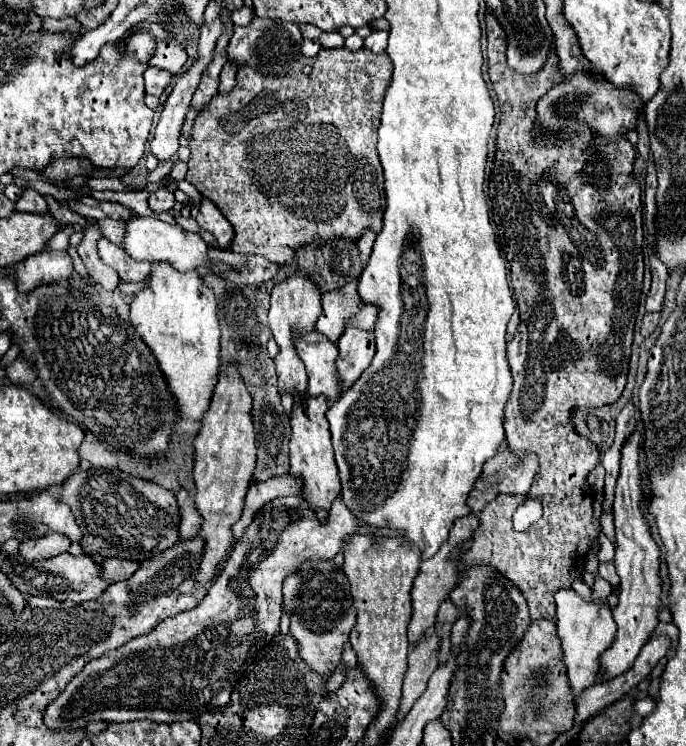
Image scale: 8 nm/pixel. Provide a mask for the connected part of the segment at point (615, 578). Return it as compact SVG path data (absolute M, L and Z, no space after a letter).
M613 561L599 565L599 575L601 575L603 579L607 579L607 581L611 583L611 587L613 587L613 589L617 589L617 585L619 585L619 575L617 575L617 571L615 571Z

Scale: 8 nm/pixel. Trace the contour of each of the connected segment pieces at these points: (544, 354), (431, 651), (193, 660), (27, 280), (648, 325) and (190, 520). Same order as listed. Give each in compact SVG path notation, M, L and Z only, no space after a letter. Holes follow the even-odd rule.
M487 11L487 73L489 79L493 83L493 91L497 95L499 107L501 107L501 121L499 121L499 131L497 131L497 155L493 161L493 171L489 177L489 197L491 197L491 213L493 213L493 221L497 227L497 237L499 237L499 247L503 249L507 261L509 261L509 271L511 271L511 283L513 283L513 291L515 291L515 301L517 307L521 311L521 323L519 323L519 331L515 333L515 337L507 343L507 361L511 367L511 375L513 375L513 389L509 395L509 401L505 405L505 435L509 441L509 447L513 447L513 451L517 455L523 455L525 451L533 451L539 455L539 473L535 475L535 481L531 485L531 491L527 495L497 495L483 511L481 511L481 527L477 529L477 535L473 535L473 543L471 547L461 555L461 571L469 569L471 565L491 565L497 571L501 571L515 587L521 589L521 593L525 595L527 603L529 603L529 613L531 619L555 619L555 593L559 589L569 589L571 583L575 579L579 579L583 575L583 561L585 561L585 553L587 553L587 543L591 537L597 537L597 529L591 523L593 517L593 489L587 483L587 475L591 473L591 469L597 465L599 461L599 453L597 447L587 441L585 437L577 435L573 429L573 421L571 421L571 409L575 407L603 407L609 405L613 401L619 399L619 395L623 393L625 387L625 377L627 377L627 369L629 369L629 355L631 355L631 341L633 341L633 327L635 327L635 317L637 317L637 309L639 309L639 297L641 297L641 283L643 283L643 219L641 219L641 187L637 183L637 179L633 177L633 161L637 157L635 147L627 141L627 139L619 139L619 141L605 141L603 137L597 137L589 131L587 125L579 125L567 135L571 139L561 141L533 141L531 133L535 127L535 103L537 99L549 91L557 81L561 81L561 73L555 71L555 55L549 55L549 61L545 63L545 67L535 73L535 75L519 75L513 73L507 67L507 59L505 59L505 33L501 29L501 25L497 23L497 19L493 17L491 11ZM603 237L609 237L609 243L603 243ZM527 499L537 499L543 505L543 517L533 523L527 531L517 533L513 529L513 513L515 509L525 503Z
M429 635L423 643L409 649L409 669L405 673L403 681L403 697L397 713L397 721L401 721L413 703L423 695L429 677L439 667L439 651L441 651L441 639L439 635Z
M295 495L295 497L281 497L281 499L269 501L267 505L263 505L263 507L259 509L259 513L255 515L253 523L251 523L251 525L247 527L247 531L243 533L241 541L237 541L237 545L233 547L233 551L231 551L227 563L223 565L221 573L217 575L215 583L211 585L211 589L207 591L207 595L203 597L203 601L201 601L195 609L189 609L189 611L185 611L185 613L179 613L177 617L165 619L165 621L163 621L161 625L157 625L151 633L141 635L141 637L137 637L137 639L131 639L131 641L125 643L123 647L111 649L111 651L107 651L103 657L89 661L87 667L85 667L79 675L75 675L75 677L67 683L65 691L47 707L47 711L45 711L45 725L47 725L49 729L79 729L79 727L83 727L83 725L87 725L87 723L91 723L91 721L97 721L97 719L99 719L99 721L117 721L117 723L121 723L121 721L137 721L137 719L149 719L149 721L157 721L157 723L175 723L175 721L189 721L189 719L197 721L201 713L205 713L205 711L209 711L209 709L213 709L213 707L223 707L223 705L227 705L227 703L229 703L229 695L231 695L231 691L233 691L237 679L243 675L243 671L247 669L247 665L255 659L257 651L259 651L259 649L279 631L281 601L283 601L283 597L281 597L281 587L283 587L285 577L291 575L291 573L297 573L303 561L309 561L309 559L311 559L311 561L329 561L329 559L333 559L333 557L341 551L345 537L357 533L359 527L361 527L359 519L357 519L357 517L351 513L351 509L343 503L341 495L333 501L333 505L331 505L331 509L329 509L329 515L327 515L325 523L319 521L317 513L309 507L309 503L305 501L305 497L301 497L301 495Z
M43 251L11 267L17 275L17 289L31 291L41 283L57 283L73 273L71 257L65 251Z
M649 313L649 315L645 315L645 319L643 319L643 325L641 325L641 335L643 337L649 337L655 329L657 329L657 325L659 325L659 313Z
M181 489L177 495L177 503L179 503L179 515L181 515L181 523L179 523L179 535L181 539L193 539L195 535L199 535L199 525L201 525L201 517L193 505L191 495Z

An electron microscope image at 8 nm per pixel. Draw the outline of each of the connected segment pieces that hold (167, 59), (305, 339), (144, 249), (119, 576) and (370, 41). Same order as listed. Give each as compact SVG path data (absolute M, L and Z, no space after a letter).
M139 23L127 33L127 37L137 31L147 31L157 43L155 53L149 57L149 67L161 67L171 73L181 73L181 67L187 61L187 53L179 41L171 39L157 23Z
M309 331L305 335L295 335L295 349L299 359L307 367L311 397L325 395L327 401L335 401L341 395L339 375L335 369L337 347L323 333Z
M133 215L131 219L125 221L125 237L123 237L123 249L125 253L135 259L135 261L165 261L173 267L177 267L179 271L189 271L189 269L197 269L201 265L217 271L217 267L211 267L209 257L207 257L207 243L203 241L203 237L199 233L191 233L185 231L179 225L169 225L163 223L155 217L141 217L141 215Z
M107 557L101 563L101 571L105 571L105 579L109 579L111 583L129 579L133 575L133 571L137 571L137 567L139 567L137 561L125 561L125 559L117 559L117 557Z
M373 31L365 39L365 47L373 53L383 53L387 49L387 31Z

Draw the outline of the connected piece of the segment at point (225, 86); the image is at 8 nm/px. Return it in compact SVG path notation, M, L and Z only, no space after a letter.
M227 61L223 71L221 71L221 85L219 85L219 93L227 93L233 85L235 85L235 73L237 73L237 67Z

